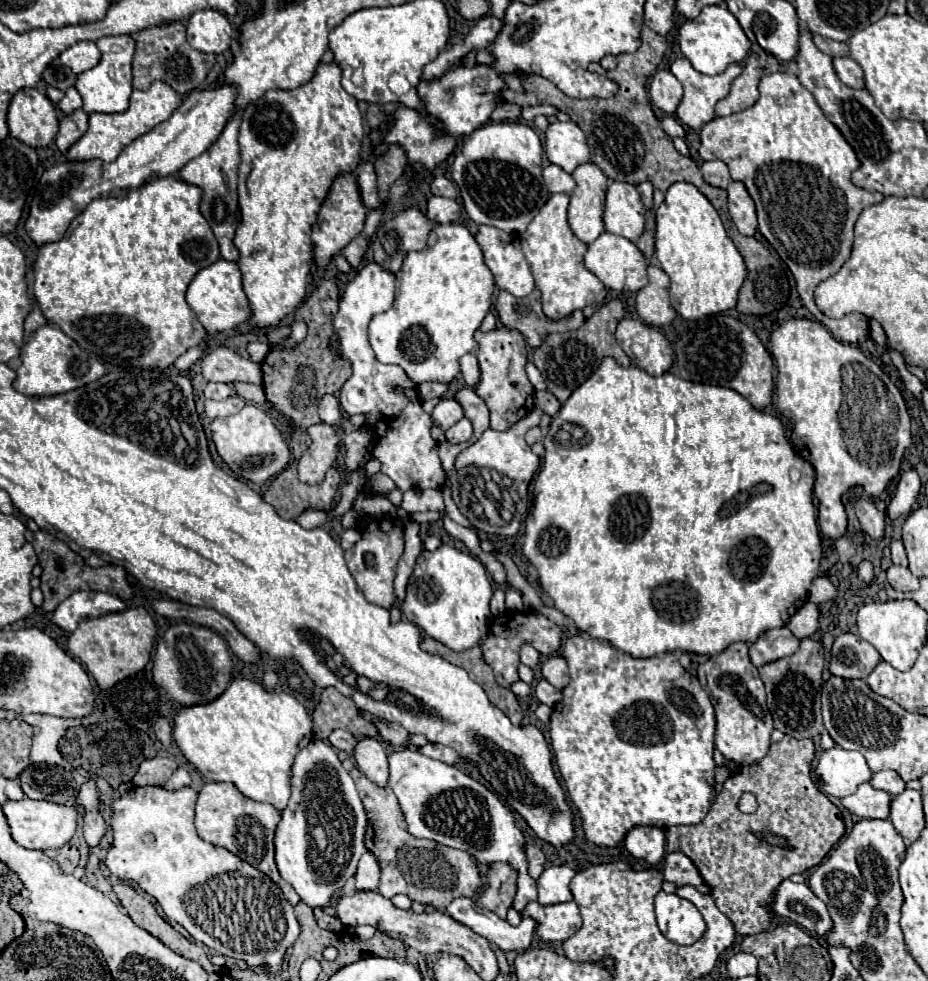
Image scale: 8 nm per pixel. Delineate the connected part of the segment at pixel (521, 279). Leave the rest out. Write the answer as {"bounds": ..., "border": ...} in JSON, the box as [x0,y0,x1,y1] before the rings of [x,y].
{"bounds":[476,225,534,297],"border":[[[480,225],[476,241],[484,253],[484,263],[492,271],[500,289],[506,289],[516,297],[532,293],[534,277],[517,235]]]}

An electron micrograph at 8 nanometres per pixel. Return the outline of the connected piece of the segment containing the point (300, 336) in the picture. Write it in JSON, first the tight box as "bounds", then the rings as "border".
{"bounds":[286,321,306,347],"border":[[[298,321],[298,323],[292,325],[292,335],[290,335],[290,339],[288,339],[286,345],[292,345],[292,347],[294,347],[296,343],[304,341],[304,337],[306,337],[306,323]]]}

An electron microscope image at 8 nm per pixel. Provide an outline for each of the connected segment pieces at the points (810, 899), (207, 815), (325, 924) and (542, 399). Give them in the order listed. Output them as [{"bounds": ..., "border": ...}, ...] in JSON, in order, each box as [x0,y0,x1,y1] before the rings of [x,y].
[{"bounds":[770,879,832,937],"border":[[[784,879],[774,891],[770,911],[782,919],[788,919],[810,933],[824,937],[828,927],[832,927],[828,909],[824,903],[808,889],[806,883],[794,883]]]},{"bounds":[196,781,300,905],"border":[[[212,781],[212,783],[206,783],[198,793],[198,801],[196,801],[196,831],[198,831],[198,835],[204,841],[224,847],[224,849],[232,851],[234,855],[238,855],[240,859],[254,865],[256,869],[260,869],[274,883],[278,883],[284,897],[292,905],[298,905],[300,903],[298,893],[294,891],[294,887],[290,883],[286,883],[280,877],[276,863],[274,863],[272,835],[276,831],[278,821],[280,821],[280,811],[276,811],[276,807],[272,807],[270,803],[258,803],[258,801],[242,795],[232,783]]]},{"bounds":[313,908,344,933],"border":[[[320,908],[313,909],[314,917],[317,924],[322,928],[335,933],[341,933],[344,930],[344,925],[334,916],[330,916],[323,912]]]},{"bounds":[536,391,560,417],"border":[[[538,391],[536,393],[536,405],[544,411],[544,413],[548,413],[550,417],[554,417],[558,411],[560,411],[560,401],[550,393],[550,391]]]}]

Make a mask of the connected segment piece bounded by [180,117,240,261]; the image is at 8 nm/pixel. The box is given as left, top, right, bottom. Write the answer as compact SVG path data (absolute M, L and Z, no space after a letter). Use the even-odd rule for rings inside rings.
M234 117L228 121L228 125L224 127L222 135L218 137L218 141L206 149L200 157L192 159L182 171L180 171L180 179L198 185L204 195L202 195L202 215L208 219L218 243L220 243L220 253L222 259L228 261L238 261L240 253L234 245L234 235L236 229L240 225L240 211L238 211L238 167L240 167L240 153L238 153L238 127L240 127L240 119Z

